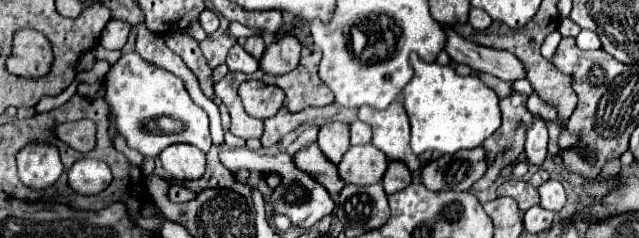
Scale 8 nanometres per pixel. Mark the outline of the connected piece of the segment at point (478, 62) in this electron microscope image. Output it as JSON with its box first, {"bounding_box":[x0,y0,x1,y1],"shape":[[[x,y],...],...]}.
{"bounding_box":[443,25,525,81],"shape":[[[445,25],[443,29],[447,33],[445,51],[453,61],[465,63],[471,69],[481,71],[481,73],[491,73],[503,81],[515,81],[515,79],[525,77],[525,69],[521,69],[521,61],[517,61],[513,53],[475,45],[463,39],[461,35],[457,35],[449,25]]]}

